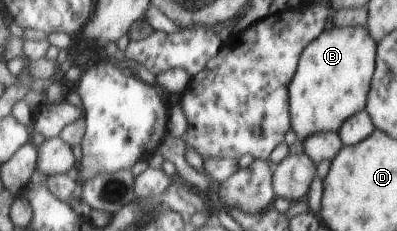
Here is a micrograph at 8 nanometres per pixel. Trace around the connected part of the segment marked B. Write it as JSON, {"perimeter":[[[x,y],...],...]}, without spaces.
{"perimeter":[[[332,26],[308,43],[308,52],[300,56],[296,80],[292,80],[292,130],[296,140],[316,132],[338,132],[358,111],[365,108],[375,67],[376,41],[364,26]]]}

